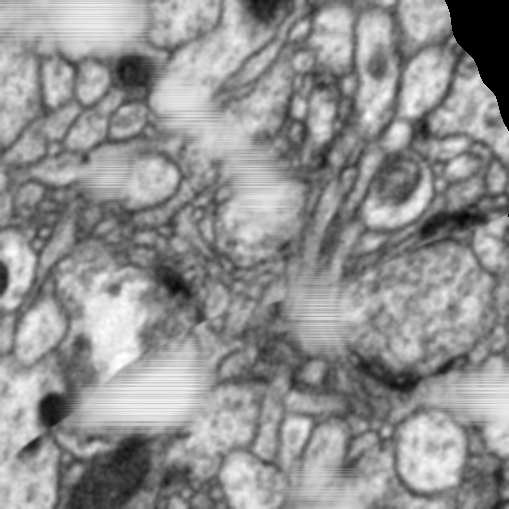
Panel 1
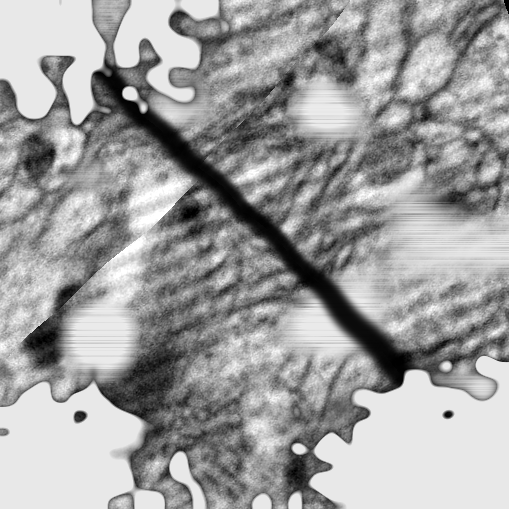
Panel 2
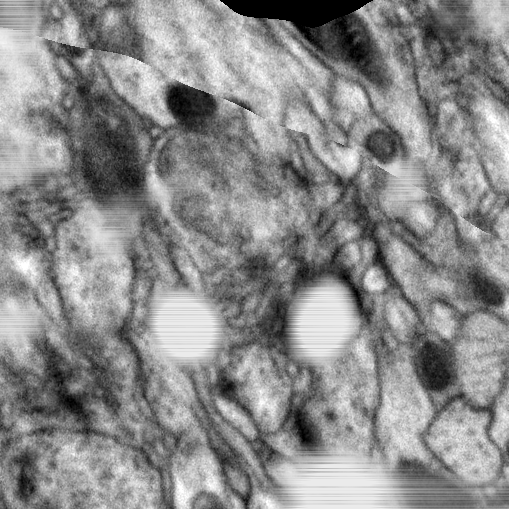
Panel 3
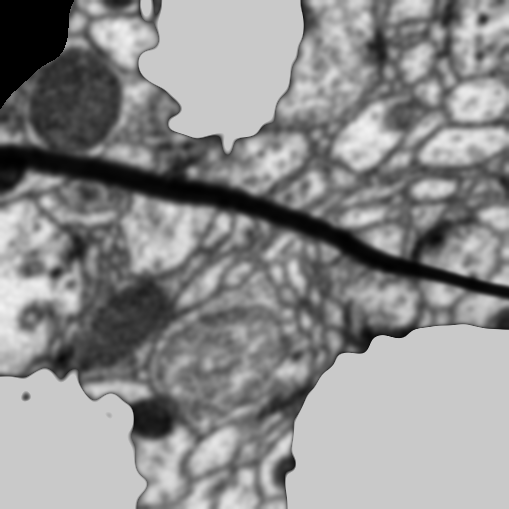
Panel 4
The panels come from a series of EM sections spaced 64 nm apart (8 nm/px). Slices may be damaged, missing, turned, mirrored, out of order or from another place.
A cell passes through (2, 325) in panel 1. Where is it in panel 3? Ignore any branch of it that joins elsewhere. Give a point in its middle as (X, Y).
(320, 78)

